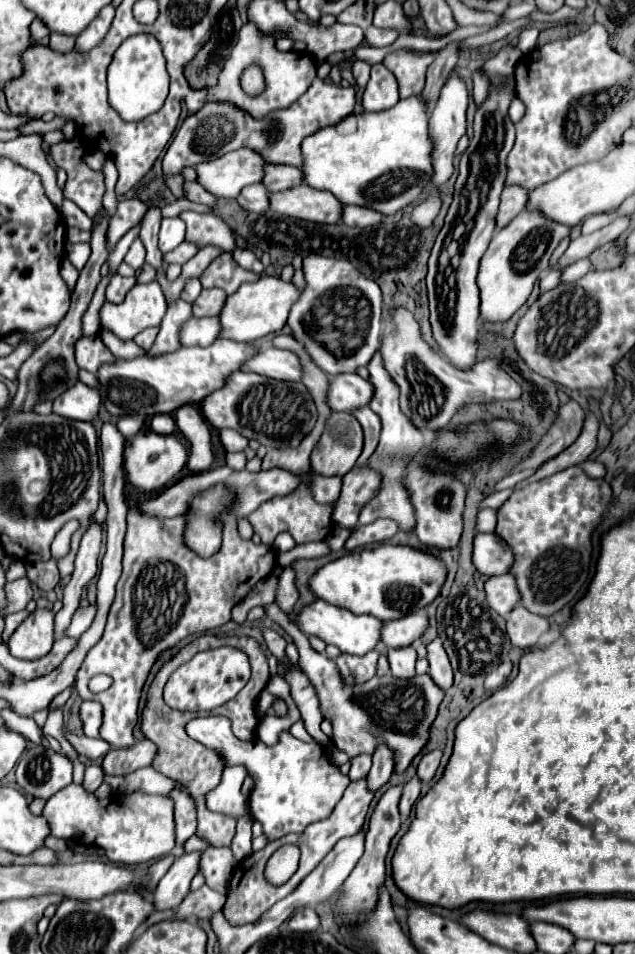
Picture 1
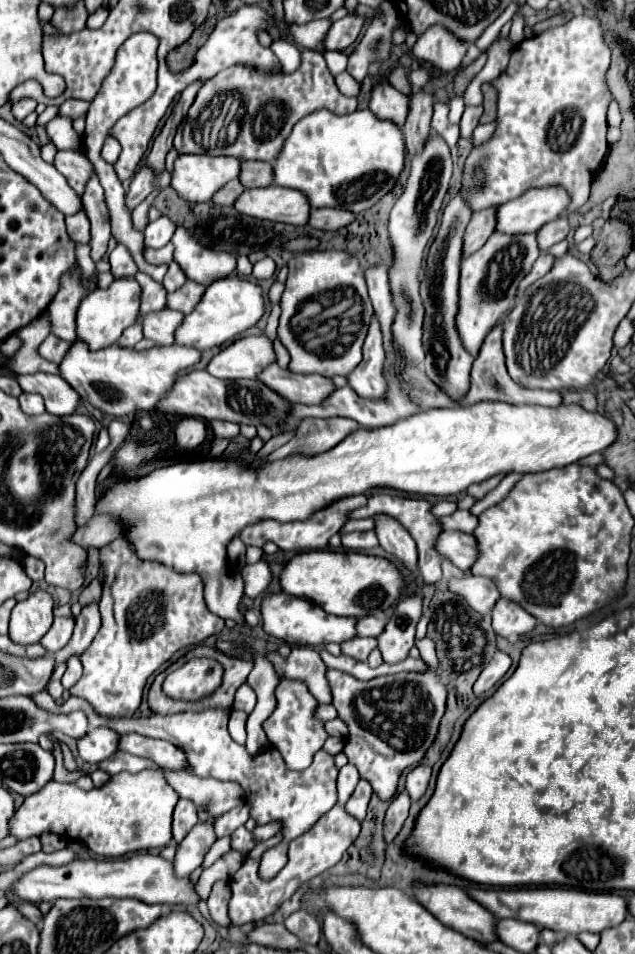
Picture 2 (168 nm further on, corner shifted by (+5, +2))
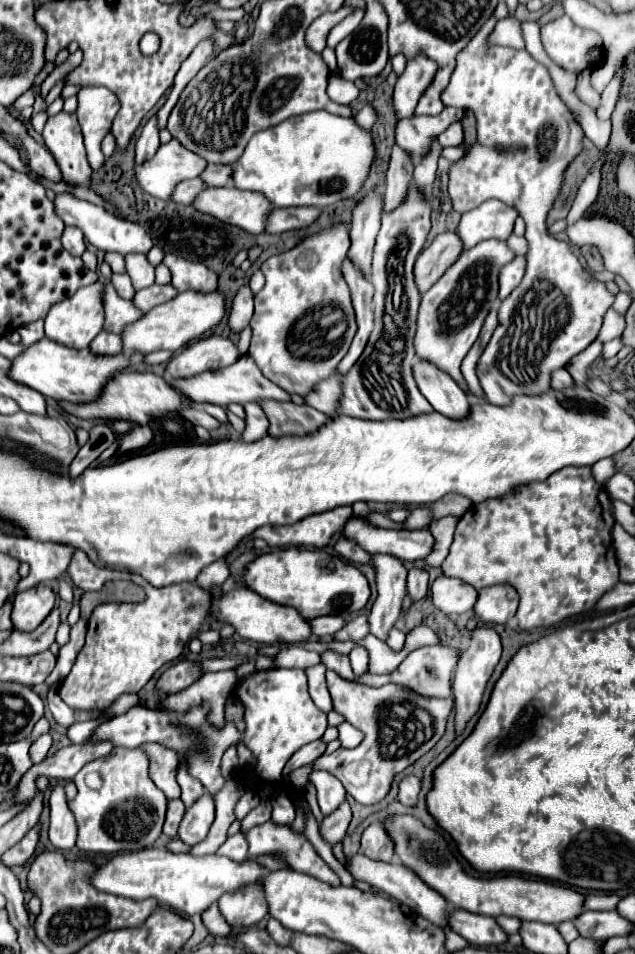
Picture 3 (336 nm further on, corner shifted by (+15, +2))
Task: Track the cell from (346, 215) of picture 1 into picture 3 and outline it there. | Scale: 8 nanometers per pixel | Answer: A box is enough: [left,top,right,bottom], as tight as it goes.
[264,209,320,233]

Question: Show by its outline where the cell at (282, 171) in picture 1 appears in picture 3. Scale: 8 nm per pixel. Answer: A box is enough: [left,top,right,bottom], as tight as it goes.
[200,163,230,187]

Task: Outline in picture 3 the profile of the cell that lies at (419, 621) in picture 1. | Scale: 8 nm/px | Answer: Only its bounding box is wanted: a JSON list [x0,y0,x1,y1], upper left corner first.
[308,615,344,637]

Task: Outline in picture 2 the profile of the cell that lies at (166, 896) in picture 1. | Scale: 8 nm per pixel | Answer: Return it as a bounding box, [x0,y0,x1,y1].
[174,821,216,879]

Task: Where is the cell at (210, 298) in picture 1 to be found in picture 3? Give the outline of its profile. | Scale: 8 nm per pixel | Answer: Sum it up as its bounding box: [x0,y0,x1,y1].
[132,283,178,313]

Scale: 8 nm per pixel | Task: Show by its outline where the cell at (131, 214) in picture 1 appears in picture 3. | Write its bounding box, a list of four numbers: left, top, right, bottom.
[136,115,160,161]

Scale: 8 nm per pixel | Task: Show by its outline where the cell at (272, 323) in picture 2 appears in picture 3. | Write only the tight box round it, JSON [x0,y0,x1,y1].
[166,355,290,407]

